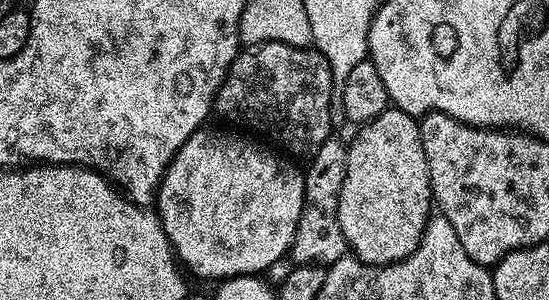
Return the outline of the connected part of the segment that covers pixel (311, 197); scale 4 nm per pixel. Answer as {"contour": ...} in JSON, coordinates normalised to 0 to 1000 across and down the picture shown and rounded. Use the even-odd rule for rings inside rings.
{"contour":[[[616,453],[599,457],[557,543],[552,587],[556,613],[552,703],[526,837],[532,877],[546,887],[594,890],[605,873],[621,867],[634,843],[636,823],[621,773],[621,747],[614,733],[614,680],[617,677],[621,613],[628,613],[632,490],[634,477],[623,473]]]}

